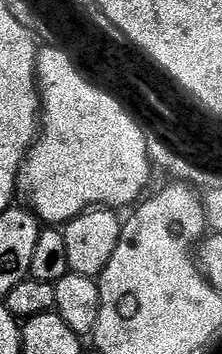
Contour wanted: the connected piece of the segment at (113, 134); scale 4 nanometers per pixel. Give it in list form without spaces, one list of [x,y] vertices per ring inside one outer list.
[[[48,47],[45,51],[43,48],[37,54],[36,78],[42,100],[42,130],[20,166],[16,195],[29,199],[24,200],[29,204],[37,202],[35,214],[48,225],[66,224],[93,209],[131,208],[149,190],[154,179],[150,139],[147,134],[140,135],[141,124],[131,112],[120,112],[120,107],[115,107],[112,99],[108,99],[103,86],[88,80],[72,64],[71,57],[56,47]]]

